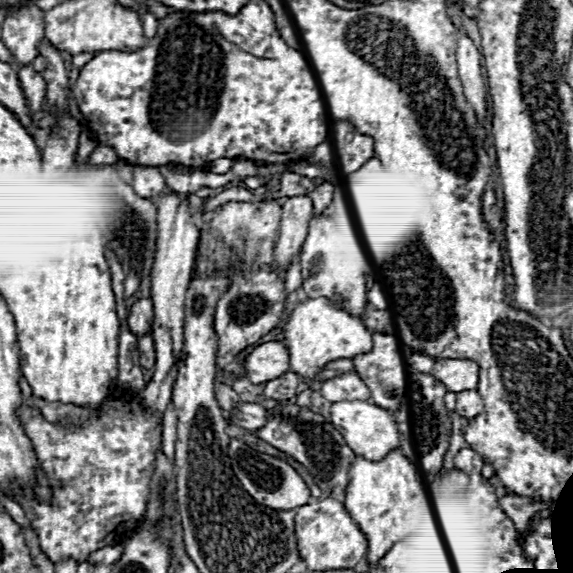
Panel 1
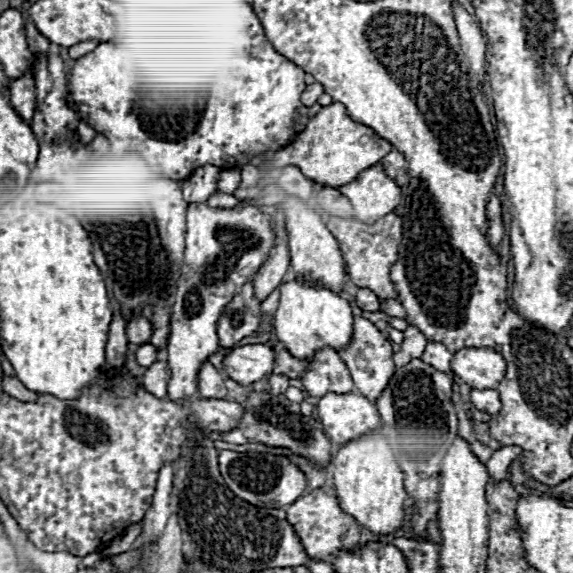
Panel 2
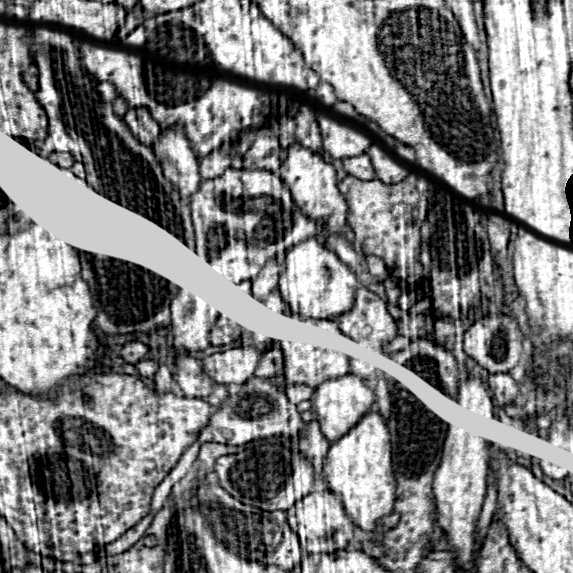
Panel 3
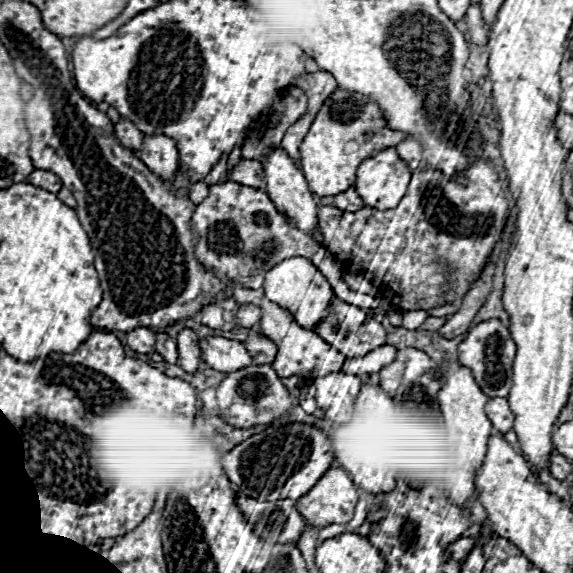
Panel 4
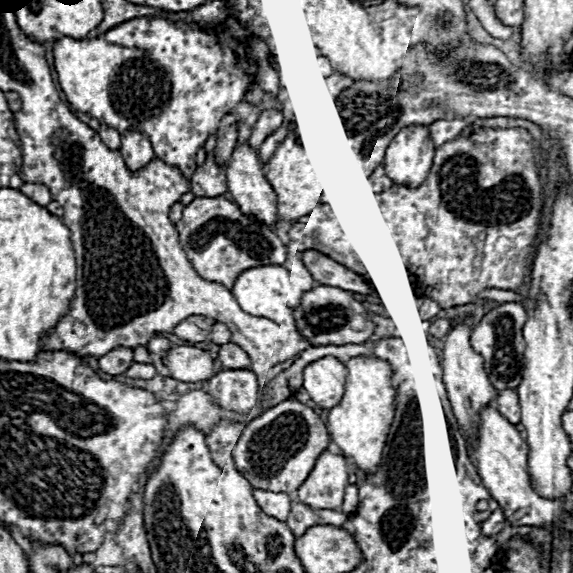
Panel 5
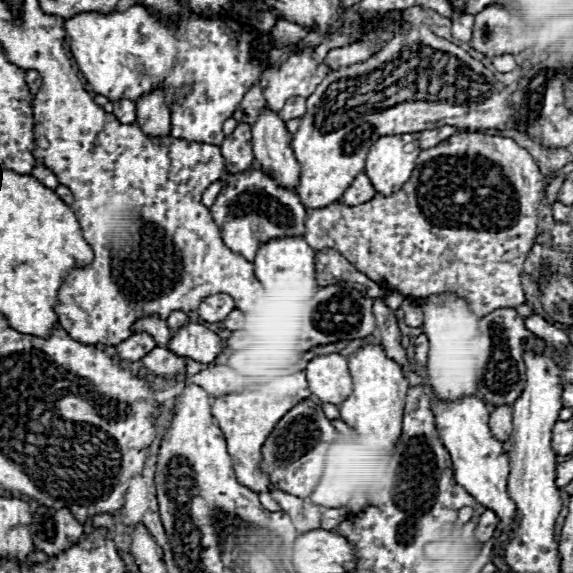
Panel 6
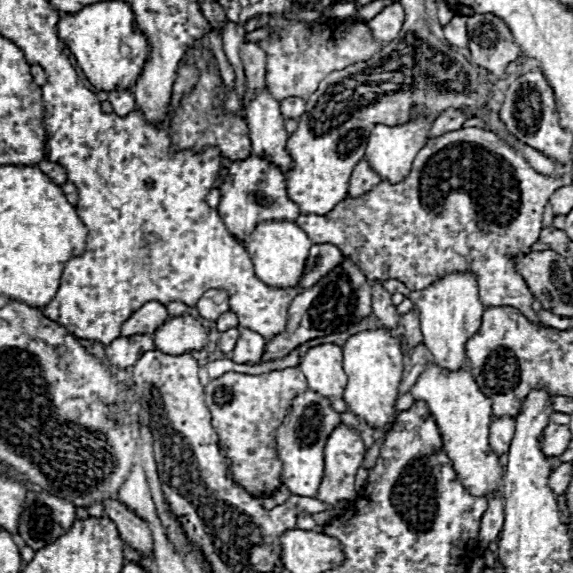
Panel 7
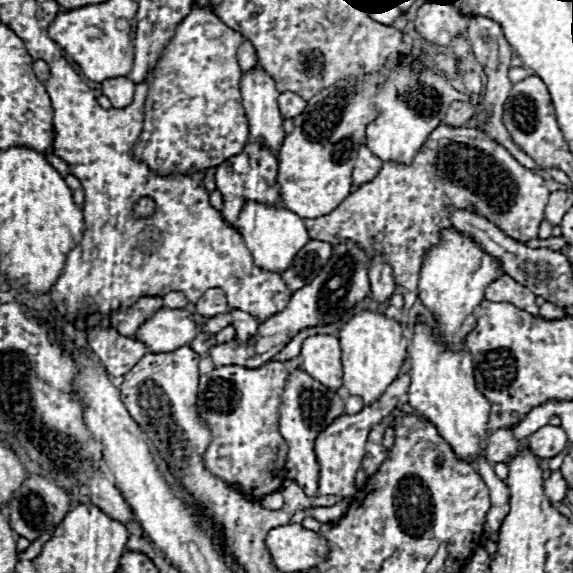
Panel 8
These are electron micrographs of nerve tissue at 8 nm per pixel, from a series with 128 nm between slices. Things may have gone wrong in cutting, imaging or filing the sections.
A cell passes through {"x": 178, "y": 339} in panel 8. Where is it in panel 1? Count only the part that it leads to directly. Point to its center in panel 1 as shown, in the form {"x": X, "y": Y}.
{"x": 268, "y": 361}

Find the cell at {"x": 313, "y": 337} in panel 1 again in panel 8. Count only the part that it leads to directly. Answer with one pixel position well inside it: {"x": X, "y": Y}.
{"x": 274, "y": 235}

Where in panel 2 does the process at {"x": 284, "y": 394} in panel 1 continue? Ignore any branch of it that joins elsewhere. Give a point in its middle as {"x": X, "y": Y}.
{"x": 278, "y": 384}

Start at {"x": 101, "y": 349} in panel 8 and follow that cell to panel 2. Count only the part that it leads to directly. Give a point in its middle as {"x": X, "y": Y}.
{"x": 140, "y": 330}

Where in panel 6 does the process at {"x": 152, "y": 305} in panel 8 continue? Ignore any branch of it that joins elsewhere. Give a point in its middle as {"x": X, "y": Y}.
{"x": 158, "y": 328}

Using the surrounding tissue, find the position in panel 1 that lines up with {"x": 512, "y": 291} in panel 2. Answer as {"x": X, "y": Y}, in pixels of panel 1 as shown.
{"x": 499, "y": 295}

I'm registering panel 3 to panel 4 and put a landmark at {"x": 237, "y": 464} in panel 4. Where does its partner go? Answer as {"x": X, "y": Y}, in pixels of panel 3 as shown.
{"x": 233, "y": 469}

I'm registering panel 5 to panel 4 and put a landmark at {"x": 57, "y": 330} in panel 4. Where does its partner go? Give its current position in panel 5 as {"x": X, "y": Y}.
{"x": 29, "y": 347}

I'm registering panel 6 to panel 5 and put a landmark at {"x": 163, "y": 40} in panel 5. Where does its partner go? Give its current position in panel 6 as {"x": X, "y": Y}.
{"x": 184, "y": 25}

